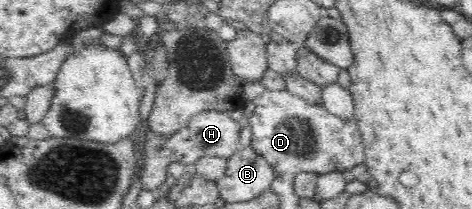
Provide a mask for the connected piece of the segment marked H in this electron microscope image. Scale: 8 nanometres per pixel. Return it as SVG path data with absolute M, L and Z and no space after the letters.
M206 110L194 114L187 126L169 138L159 137L149 129L143 141L145 150L145 163L141 172L143 187L157 193L159 186L167 178L167 168L171 162L181 162L185 165L196 164L200 158L205 156L228 159L232 154L241 150L241 144L239 144L241 130L241 126L236 120L231 119L228 113L217 110Z

